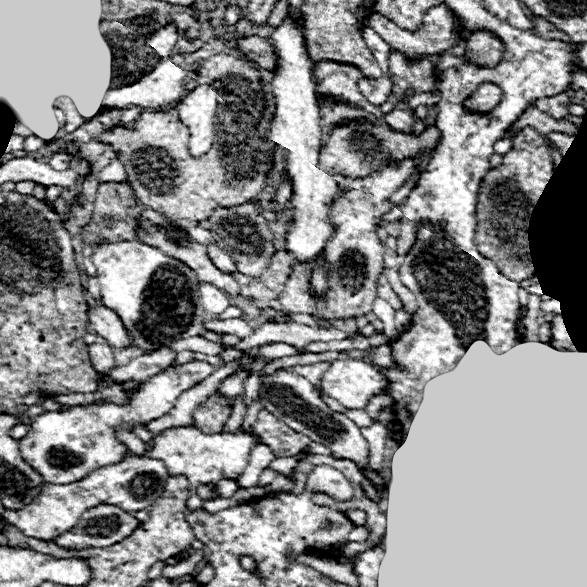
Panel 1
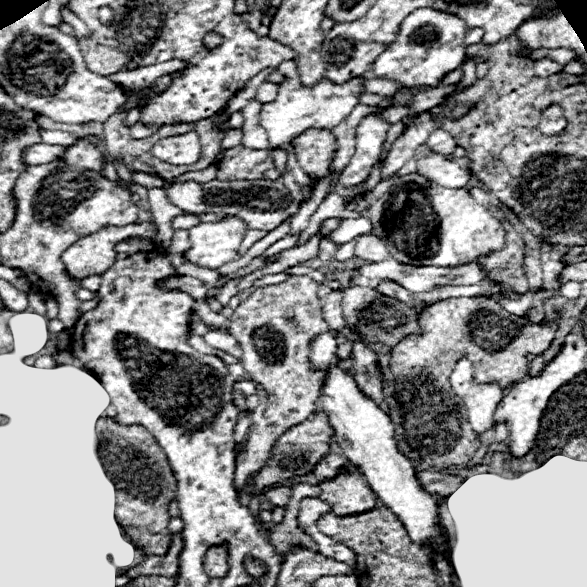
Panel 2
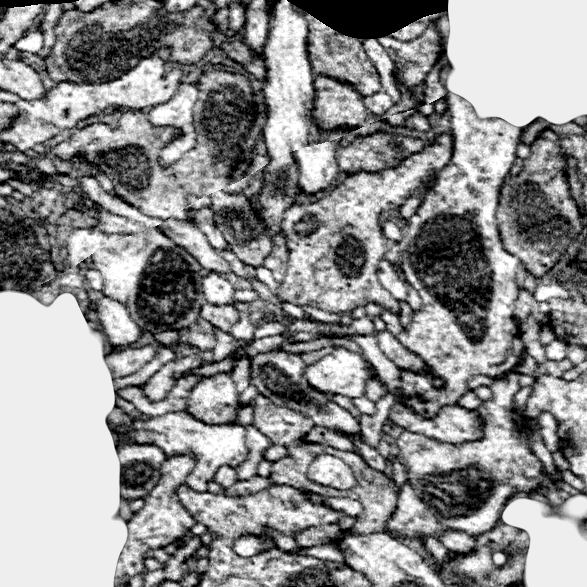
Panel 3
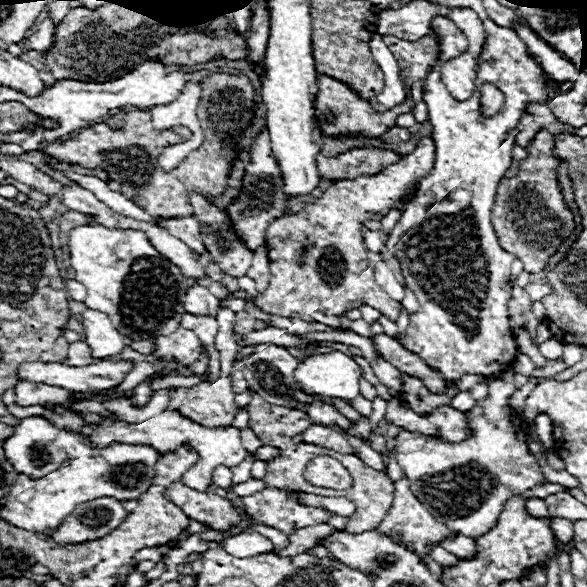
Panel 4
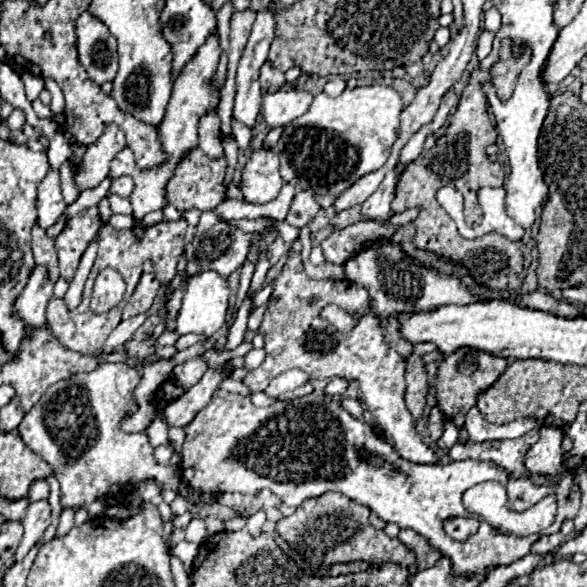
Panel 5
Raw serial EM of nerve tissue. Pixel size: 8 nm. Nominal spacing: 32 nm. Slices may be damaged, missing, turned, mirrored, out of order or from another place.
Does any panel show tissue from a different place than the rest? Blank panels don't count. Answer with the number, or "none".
none

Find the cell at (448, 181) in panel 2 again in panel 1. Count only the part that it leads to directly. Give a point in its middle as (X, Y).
(107, 324)

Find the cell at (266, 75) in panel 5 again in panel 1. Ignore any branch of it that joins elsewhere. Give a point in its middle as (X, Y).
(101, 357)

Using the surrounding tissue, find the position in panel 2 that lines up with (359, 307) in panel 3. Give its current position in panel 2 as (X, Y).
(237, 305)

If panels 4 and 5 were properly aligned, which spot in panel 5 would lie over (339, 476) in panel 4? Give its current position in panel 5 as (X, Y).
(102, 302)

